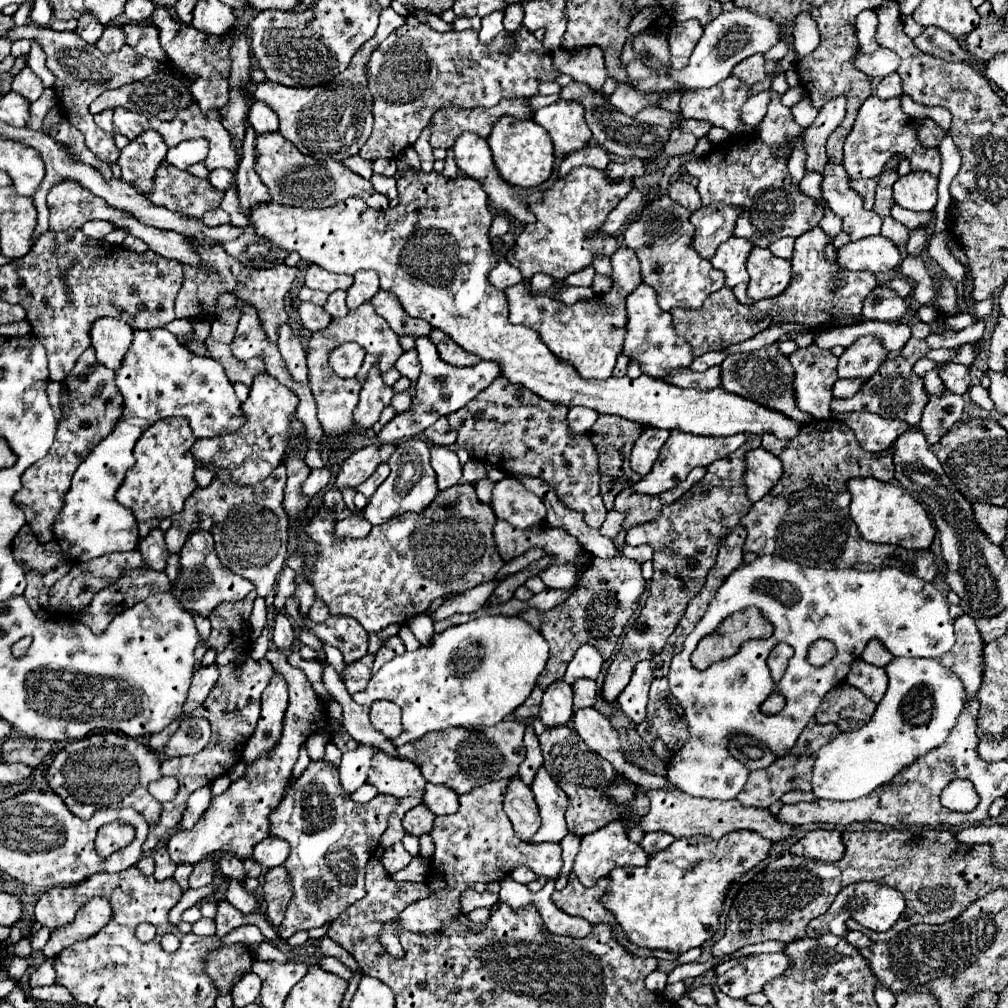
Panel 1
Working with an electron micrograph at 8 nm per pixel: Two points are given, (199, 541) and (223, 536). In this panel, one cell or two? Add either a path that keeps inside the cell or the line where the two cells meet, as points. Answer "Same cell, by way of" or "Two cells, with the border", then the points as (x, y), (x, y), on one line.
Two cells, with the border (179, 554), (183, 548), (183, 543), (185, 543), (191, 533), (205, 530), (212, 533), (215, 549), (222, 564), (237, 575), (253, 582)

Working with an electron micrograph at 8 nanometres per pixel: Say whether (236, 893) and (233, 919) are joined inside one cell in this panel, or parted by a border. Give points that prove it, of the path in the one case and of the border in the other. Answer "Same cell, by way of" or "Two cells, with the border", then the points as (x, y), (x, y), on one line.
Two cells, with the border (227, 900), (230, 904), (232, 904), (234, 908), (236, 908), (237, 911), (243, 912), (245, 915), (252, 915), (254, 912), (262, 910)

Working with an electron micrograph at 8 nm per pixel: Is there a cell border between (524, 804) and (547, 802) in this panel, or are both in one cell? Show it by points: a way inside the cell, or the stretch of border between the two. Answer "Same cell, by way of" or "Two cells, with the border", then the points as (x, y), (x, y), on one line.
Two cells, with the border (528, 841), (541, 826), (539, 808), (531, 787)

